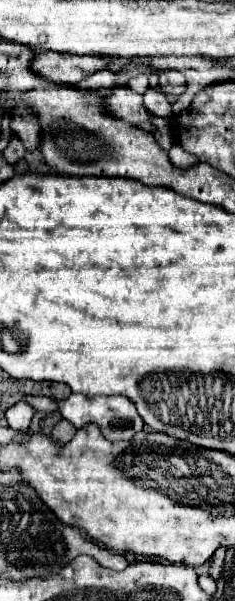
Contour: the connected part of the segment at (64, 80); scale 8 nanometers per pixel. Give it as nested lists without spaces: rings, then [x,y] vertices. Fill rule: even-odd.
[[[39,52],[31,64],[35,72],[51,82],[59,84],[79,84],[83,78],[91,76],[97,70],[105,70],[111,64],[111,58],[103,56],[79,56],[79,54],[59,54],[59,52]]]

